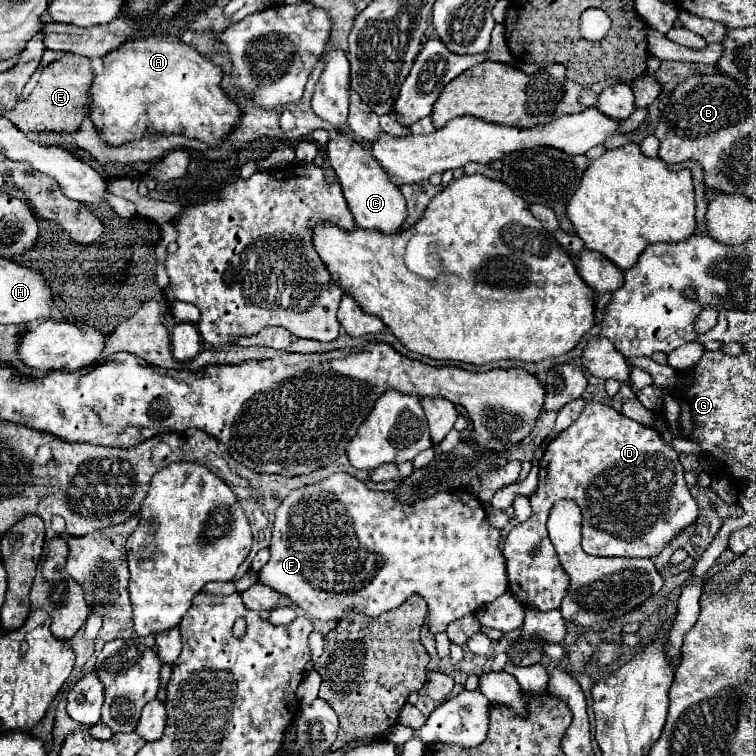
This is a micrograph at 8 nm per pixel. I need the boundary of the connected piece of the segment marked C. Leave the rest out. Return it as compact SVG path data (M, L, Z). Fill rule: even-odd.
M338 133L328 141L326 153L356 225L362 229L396 233L406 219L406 201L390 177L380 169L378 161L366 151L366 147L362 147L362 143L348 133Z

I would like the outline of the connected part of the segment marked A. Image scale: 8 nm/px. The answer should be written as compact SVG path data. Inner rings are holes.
M170 33L140 37L102 57L88 87L88 115L106 145L124 145L146 134L182 133L218 147L240 121L238 103L222 89L222 69Z

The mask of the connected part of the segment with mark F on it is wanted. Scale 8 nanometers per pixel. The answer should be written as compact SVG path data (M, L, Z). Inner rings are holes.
M338 471L338 473L332 473L330 477L326 477L320 483L306 485L300 491L292 491L282 501L282 505L276 509L272 543L270 543L270 561L262 567L262 571L258 573L258 579L260 579L260 583L276 589L278 593L288 595L294 605L308 611L312 617L316 617L320 621L340 621L342 615L346 615L348 611L356 611L356 613L362 613L366 617L378 617L382 613L402 605L412 593L418 593L428 603L428 621L426 621L428 633L436 635L436 633L446 631L446 627L452 621L462 619L468 613L480 611L482 607L486 607L488 603L492 603L494 599L498 599L500 595L504 595L508 591L506 561L504 561L504 555L502 555L502 549L500 549L500 541L502 541L502 531L488 523L486 509L480 505L480 501L468 489L464 489L462 493L436 493L434 497L426 497L426 501L416 501L416 505L402 505L402 501L398 501L398 497L394 497L392 493L372 491L360 479Z

